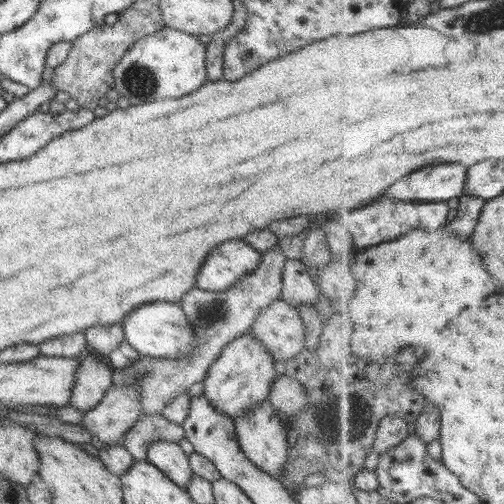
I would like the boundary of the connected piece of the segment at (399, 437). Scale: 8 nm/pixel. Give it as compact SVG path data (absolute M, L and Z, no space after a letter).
M389 415L383 418L372 449L374 458L399 446L409 435L409 421L405 417Z

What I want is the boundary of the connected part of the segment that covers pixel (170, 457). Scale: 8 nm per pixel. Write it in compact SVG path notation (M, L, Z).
M157 440L147 446L145 457L169 480L172 480L183 491L186 490L185 484L189 484L194 474L190 469L187 456L177 443Z

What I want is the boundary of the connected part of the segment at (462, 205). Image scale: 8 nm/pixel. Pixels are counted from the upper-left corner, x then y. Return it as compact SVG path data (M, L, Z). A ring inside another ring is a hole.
M463 194L459 198L457 215L447 224L449 230L453 234L457 234L459 238L463 238L463 240L470 240L479 224L485 203L487 203L487 200L484 198Z

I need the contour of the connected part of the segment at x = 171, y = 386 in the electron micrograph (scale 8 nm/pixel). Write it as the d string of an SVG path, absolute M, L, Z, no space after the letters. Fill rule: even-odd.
M279 241L269 250L260 253L260 261L257 268L251 274L239 277L234 286L221 293L209 293L194 287L189 290L179 301L179 307L187 319L187 323L193 329L195 344L189 354L171 360L171 358L151 358L140 355L129 366L112 370L112 383L129 383L137 387L141 412L139 419L147 415L159 415L163 407L179 393L188 392L189 386L194 382L201 382L209 365L219 356L227 342L249 331L251 323L259 315L259 311L266 307L272 300L279 299L281 273L287 258L283 255ZM135 379L135 384L133 384Z

